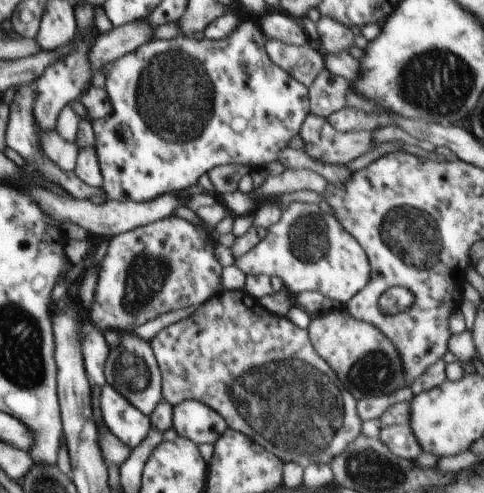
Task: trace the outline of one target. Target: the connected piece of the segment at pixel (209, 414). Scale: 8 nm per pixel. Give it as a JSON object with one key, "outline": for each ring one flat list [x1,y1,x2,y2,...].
{"outline":[[196,399,173,406,173,427,178,436,194,444,214,444,229,427,219,412]]}

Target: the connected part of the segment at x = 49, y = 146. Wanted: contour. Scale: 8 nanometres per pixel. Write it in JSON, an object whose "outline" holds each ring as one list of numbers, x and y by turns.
{"outline":[[54,129,42,131,39,136,46,163,54,163,62,170,74,171,77,165,78,146,62,138]]}

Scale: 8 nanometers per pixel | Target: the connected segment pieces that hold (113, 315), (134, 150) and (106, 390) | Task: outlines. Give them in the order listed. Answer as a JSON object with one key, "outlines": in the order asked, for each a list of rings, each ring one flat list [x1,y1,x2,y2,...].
{"outlines":[[[172,215,159,221,115,235,107,254,99,264,99,277,95,288,90,318,103,331,117,330,122,334,134,333,134,329,161,314,180,310,187,306,201,306,223,292,222,256,218,256,218,236,204,227,197,227,186,219]],[[252,19,244,20,240,21,231,34,222,40,210,40,206,37,196,40,193,36,188,35,178,35,171,39,154,39,108,65,104,70,105,87,113,103,113,114,91,123,97,140,95,151,103,174,101,188,108,196,108,200,130,199,134,202,154,200,166,193,178,193,180,190,190,188,192,184,197,183,202,174,208,173,212,168,221,164,244,164,244,166,248,164,252,167,251,170,254,170,265,168,268,162,277,160,278,153,287,146,290,138,299,134,302,123,310,112,309,88,270,60,265,49,265,39,266,36,261,28,258,28]],[[108,382,102,387,100,407,105,426,131,450,148,436,153,427,152,418]]]}

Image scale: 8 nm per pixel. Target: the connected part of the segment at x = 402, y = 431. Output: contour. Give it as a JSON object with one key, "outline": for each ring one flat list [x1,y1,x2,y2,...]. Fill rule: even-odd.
{"outline":[[409,424,382,427,378,439,396,456,406,460,412,461,423,451]]}

